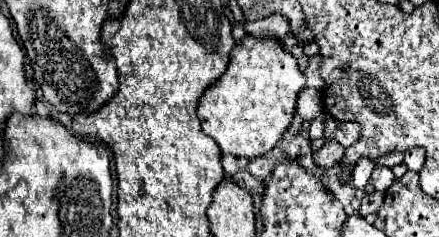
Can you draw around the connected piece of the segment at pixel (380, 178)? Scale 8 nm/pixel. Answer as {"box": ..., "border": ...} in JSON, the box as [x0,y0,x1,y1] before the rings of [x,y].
{"box":[371,166,395,192],"border":[[[377,166],[377,168],[373,170],[373,174],[371,174],[371,184],[373,184],[375,190],[379,190],[379,192],[385,192],[385,190],[393,184],[393,180],[395,180],[395,176],[393,176],[391,168],[385,168],[385,166]]]}

